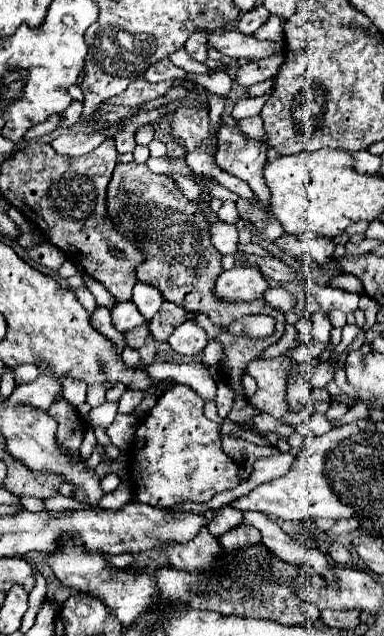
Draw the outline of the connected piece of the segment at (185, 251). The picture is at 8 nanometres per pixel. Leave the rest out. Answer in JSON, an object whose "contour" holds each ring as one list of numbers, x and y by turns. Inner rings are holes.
{"contour":[[117,163,107,187,107,215,115,225,115,229,119,231,119,235,123,235,123,239,133,243,145,255,145,263,137,267,137,279,157,287,167,301,183,307,189,313,205,313,213,323,221,327,227,327,231,321,243,315,267,313,275,319,275,333,265,339,251,339,246,335,237,337,229,333,219,335,219,343,225,345,225,359,221,363,221,373,223,379,237,391,229,419,249,425,251,417,257,415,259,411,255,411,241,393,241,377,245,373,243,369,249,361,259,359,259,353,269,345,273,345,273,339,279,339,283,335,285,327,283,313,275,309,265,309,263,299,255,299,251,303,247,301,233,303,215,299,213,285,219,273,223,271,221,253,211,243,209,223,205,221,199,205,195,201,189,201,169,177,153,175,147,165]]}

